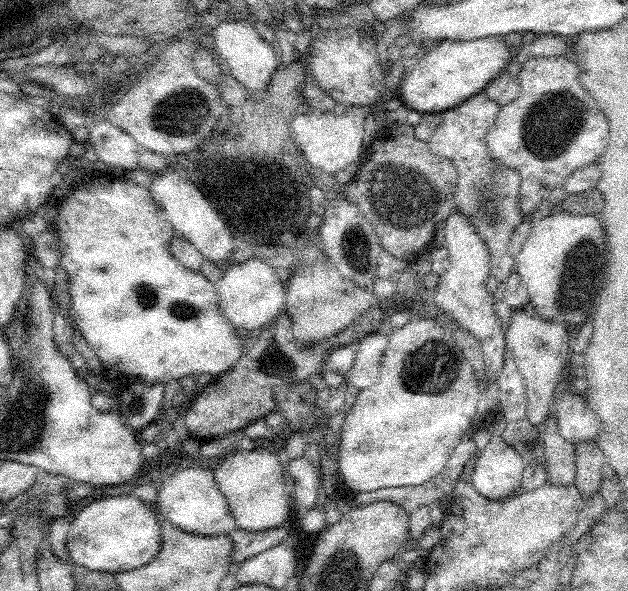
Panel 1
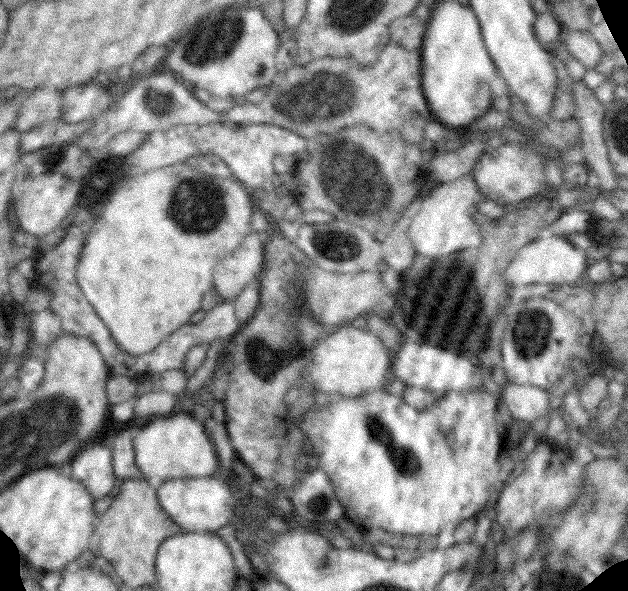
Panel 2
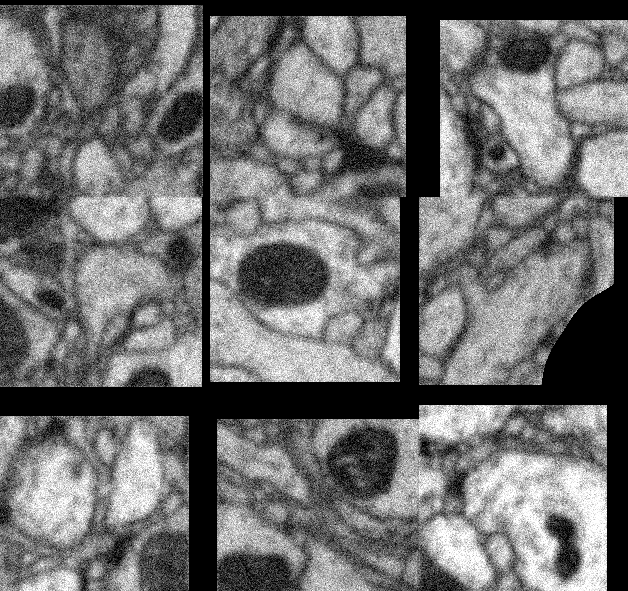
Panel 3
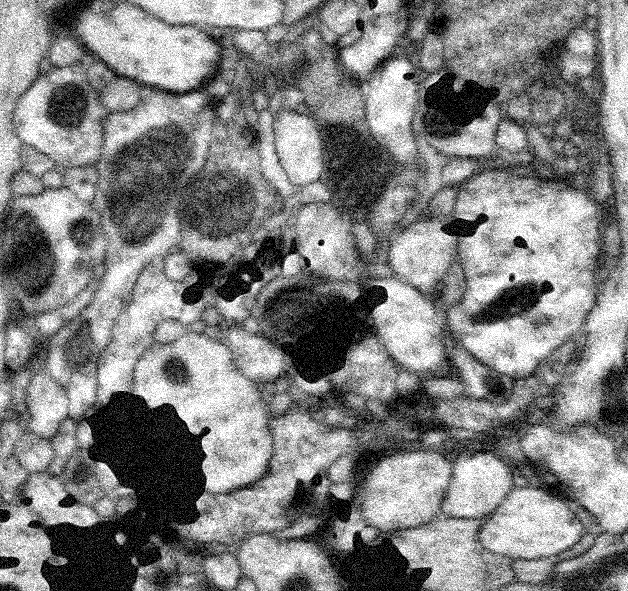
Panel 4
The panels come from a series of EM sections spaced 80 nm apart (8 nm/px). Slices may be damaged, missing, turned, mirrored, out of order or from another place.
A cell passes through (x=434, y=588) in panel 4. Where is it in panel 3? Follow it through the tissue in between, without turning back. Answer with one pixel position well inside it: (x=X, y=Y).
(x=394, y=39)

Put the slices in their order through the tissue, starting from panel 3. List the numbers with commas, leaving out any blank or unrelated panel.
3, 1, 2, 4

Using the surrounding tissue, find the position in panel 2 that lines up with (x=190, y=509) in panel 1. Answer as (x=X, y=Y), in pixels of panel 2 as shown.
(x=187, y=503)

